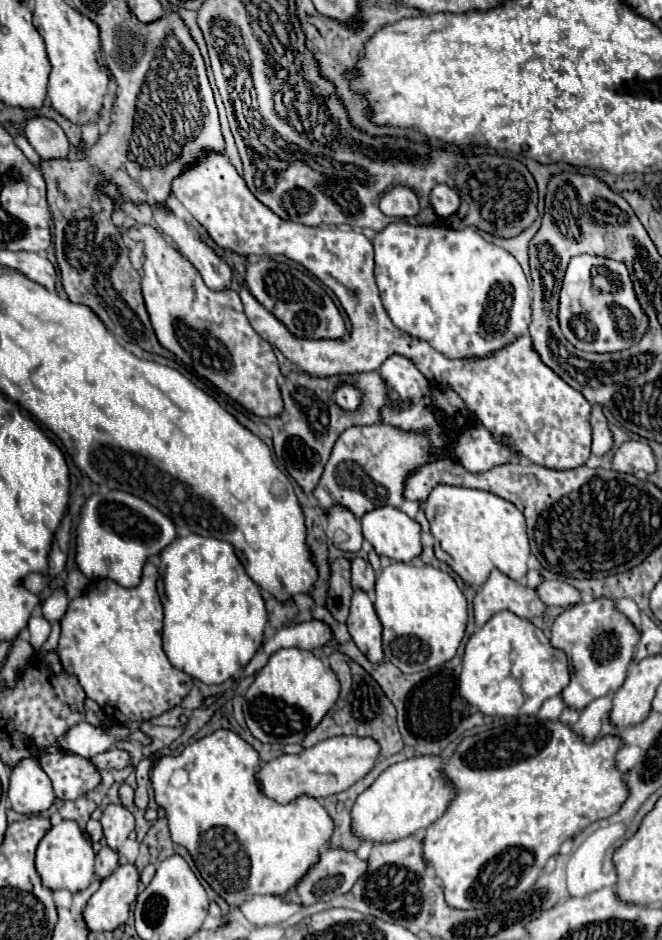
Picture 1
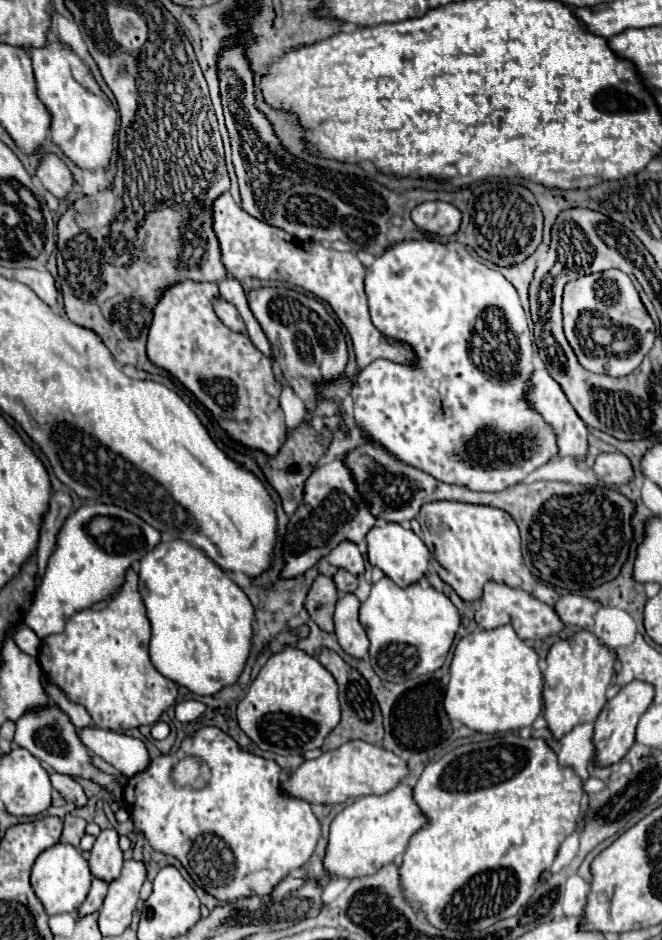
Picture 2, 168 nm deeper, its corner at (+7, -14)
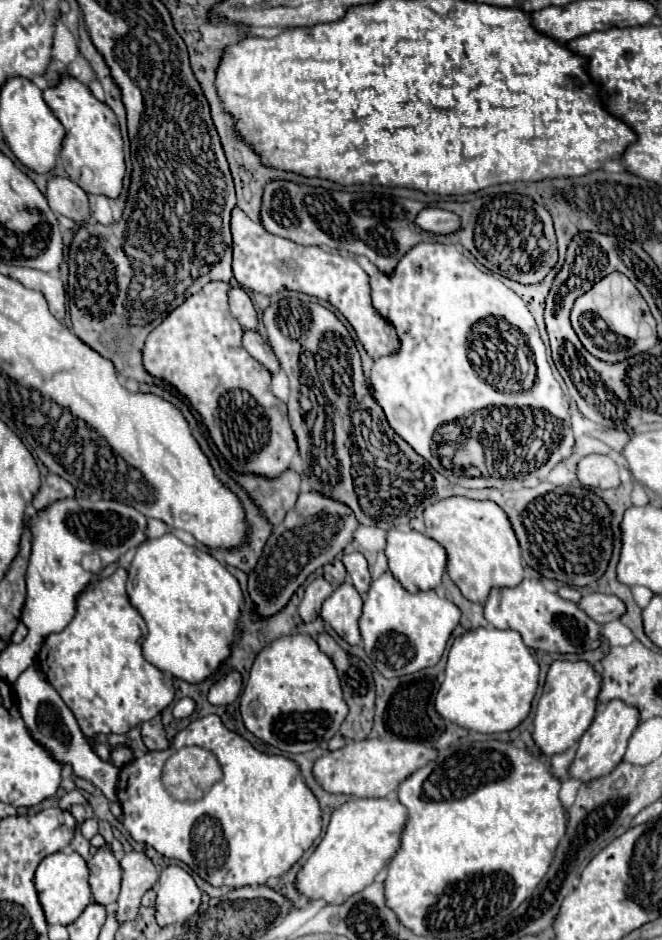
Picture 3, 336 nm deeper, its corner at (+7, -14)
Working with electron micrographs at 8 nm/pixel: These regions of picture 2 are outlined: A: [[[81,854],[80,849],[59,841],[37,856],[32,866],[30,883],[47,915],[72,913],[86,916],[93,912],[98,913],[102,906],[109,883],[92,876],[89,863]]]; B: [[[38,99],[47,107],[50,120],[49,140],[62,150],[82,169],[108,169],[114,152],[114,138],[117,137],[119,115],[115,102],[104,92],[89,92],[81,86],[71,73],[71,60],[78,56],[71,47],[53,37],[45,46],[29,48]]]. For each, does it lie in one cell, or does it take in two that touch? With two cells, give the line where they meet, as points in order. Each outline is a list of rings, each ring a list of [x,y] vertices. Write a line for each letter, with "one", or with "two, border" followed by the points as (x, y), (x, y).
A: two, border (93, 877), (86, 896), (75, 913)
B: one

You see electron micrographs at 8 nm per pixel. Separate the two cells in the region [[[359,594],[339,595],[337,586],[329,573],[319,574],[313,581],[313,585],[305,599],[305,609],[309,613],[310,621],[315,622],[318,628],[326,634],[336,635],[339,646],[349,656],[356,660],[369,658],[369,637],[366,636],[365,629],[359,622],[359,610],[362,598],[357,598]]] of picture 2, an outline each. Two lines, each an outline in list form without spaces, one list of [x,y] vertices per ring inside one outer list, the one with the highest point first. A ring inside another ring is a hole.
[[[329,573],[319,574],[305,599],[305,609],[309,613],[310,621],[326,634],[334,634],[334,609],[340,595],[334,580]]]
[[[359,594],[340,595],[334,609],[334,628],[339,646],[356,660],[369,658],[369,637],[359,622],[362,598]]]

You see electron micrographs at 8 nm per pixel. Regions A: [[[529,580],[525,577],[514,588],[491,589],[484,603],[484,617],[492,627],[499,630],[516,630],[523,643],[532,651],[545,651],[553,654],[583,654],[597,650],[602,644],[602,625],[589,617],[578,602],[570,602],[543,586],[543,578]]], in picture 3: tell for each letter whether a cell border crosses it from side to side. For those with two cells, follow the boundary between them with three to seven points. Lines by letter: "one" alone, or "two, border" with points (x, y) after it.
A: one

